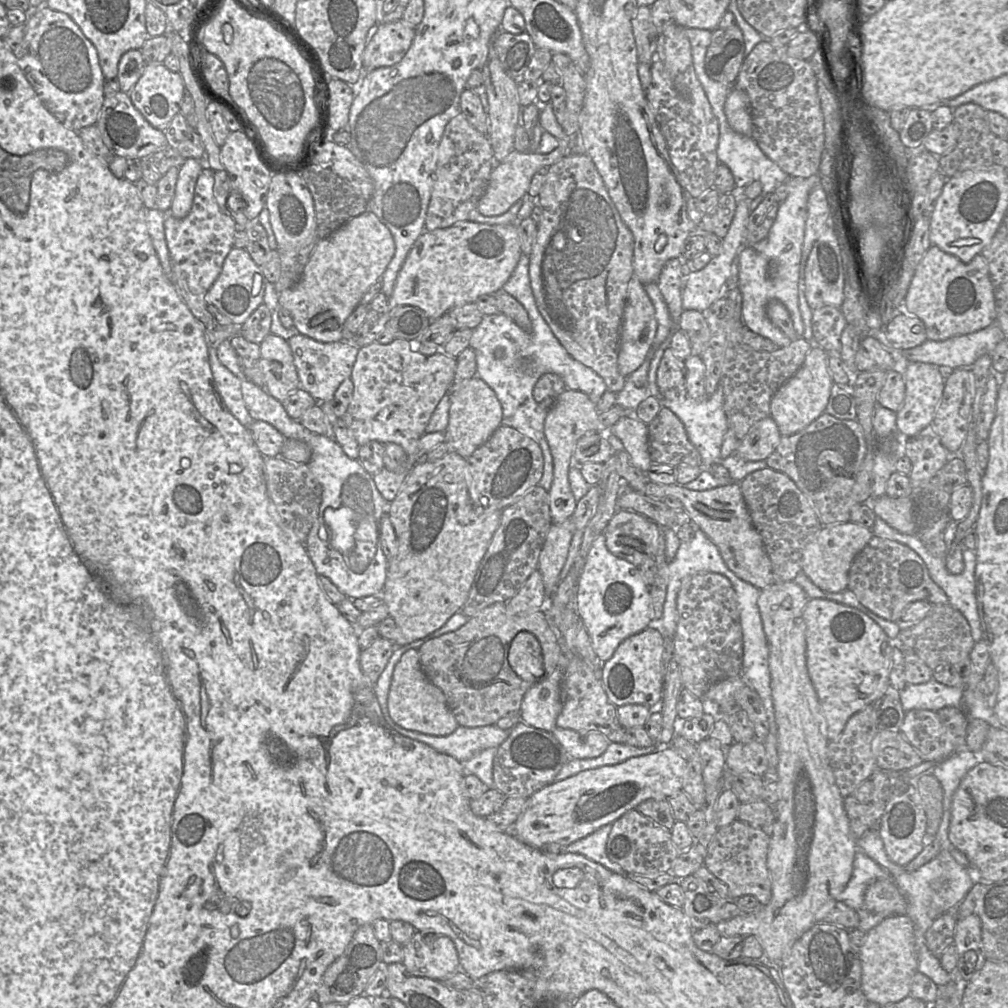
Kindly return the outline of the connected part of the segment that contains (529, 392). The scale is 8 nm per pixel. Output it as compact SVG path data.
M522 253L516 268L502 289L513 296L525 308L532 323L532 330L530 332L523 331L512 319L503 313L484 315L481 323L473 329L469 347L471 347L475 352L477 377L482 379L495 392L501 403L503 410L501 424L518 430L520 433L533 439L541 447L544 456L544 470L538 485L545 489L545 491L549 492L553 480L553 458L544 434L544 422L548 410L543 409L535 401L533 397L535 384L538 379L546 373L557 374L563 379L566 389L584 392L594 404L599 402L602 395L607 390L607 386L604 380L594 370L569 355L542 317L537 308L530 284L529 256L523 255Z

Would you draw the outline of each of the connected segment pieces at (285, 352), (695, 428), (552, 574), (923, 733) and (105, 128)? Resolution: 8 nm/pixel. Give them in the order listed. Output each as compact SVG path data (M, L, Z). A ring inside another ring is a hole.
M271 333L259 345L264 389L283 402L299 388L299 377L291 348L285 339Z
M671 334L658 347L653 358L651 359L649 371L648 371L648 390L650 392L650 396L653 396L659 400L659 402L661 403L661 407L668 408L680 419L680 421L682 422L682 424L685 428L688 439L690 440L690 442L694 445L694 447L697 449L697 451L700 454L701 466L703 468L710 468L714 463L717 463L717 461L719 461L723 437L724 437L724 434L726 433L726 431L728 430L727 418L726 418L724 408L723 408L723 390L722 390L722 386L720 383L720 379L719 379L719 383L718 383L718 386L717 386L715 392L712 395L707 396L707 398L693 399L690 397L686 397L683 400L675 400L675 401L664 399L661 396L659 388L657 386L656 375L657 375L657 369L658 369L661 357L663 355L664 350L669 348L670 340L671 340Z
M571 517L562 523L552 523L549 528L538 560L545 596L552 597L560 582L559 575L566 562L574 532Z
M912 709L905 712L900 732L923 761L939 763L966 746L966 738L954 735L942 723L937 711Z
M121 90L113 95L105 96L95 125L101 133L104 144L115 156L147 158L168 145L164 132L153 127L135 108L129 93Z

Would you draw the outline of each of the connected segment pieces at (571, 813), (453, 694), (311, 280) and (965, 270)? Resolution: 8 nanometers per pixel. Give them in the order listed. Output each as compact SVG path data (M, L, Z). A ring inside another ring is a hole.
M660 742L655 744L657 750L650 754L631 757L618 764L587 769L561 781L553 781L541 788L527 798L522 813L511 828L511 833L521 842L537 849L547 843L557 843L566 847L600 827L612 824L645 800L668 800L669 797L682 790L687 763L682 754L674 748L664 747Z
M494 603L455 631L442 634L426 641L418 648L420 665L427 678L438 687L446 698L448 707L454 714L458 725L465 727L480 727L494 725L501 717L511 712L520 712L525 693L536 682L525 681L511 668L508 662L508 651L517 633L526 631L532 633L540 643L543 657L544 673L542 679L555 669L561 668L566 661L559 639L550 629L542 611L508 614L505 603Z
M366 210L316 245L299 281L279 293L279 305L289 311L295 328L302 335L323 343L341 341L360 348L369 345L380 336L377 327L365 336L343 340L343 326L369 287L380 280L394 252L391 232L373 212Z
M931 245L916 268L904 303L907 311L924 323L927 340L944 341L977 332L996 323L994 288L987 262L981 254L976 255L969 263L963 263L957 257Z

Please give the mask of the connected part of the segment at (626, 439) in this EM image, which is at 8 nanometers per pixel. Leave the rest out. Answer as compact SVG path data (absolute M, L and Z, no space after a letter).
M622 416L608 431L618 437L633 464L645 473L652 464L647 425L637 417Z

